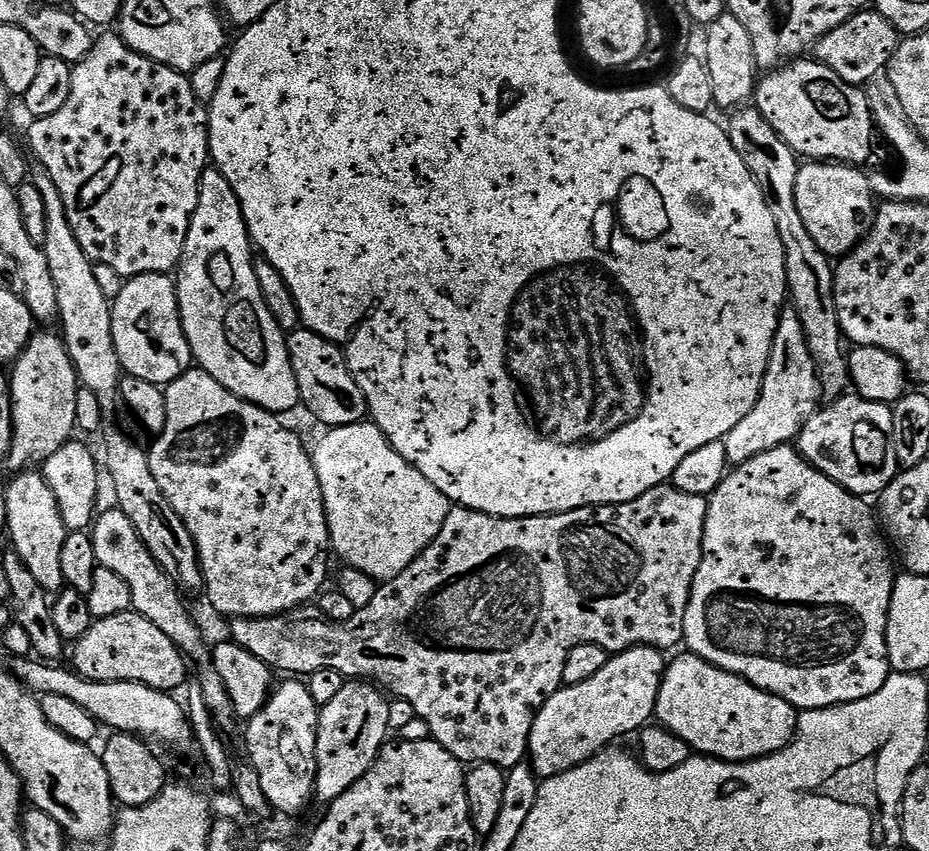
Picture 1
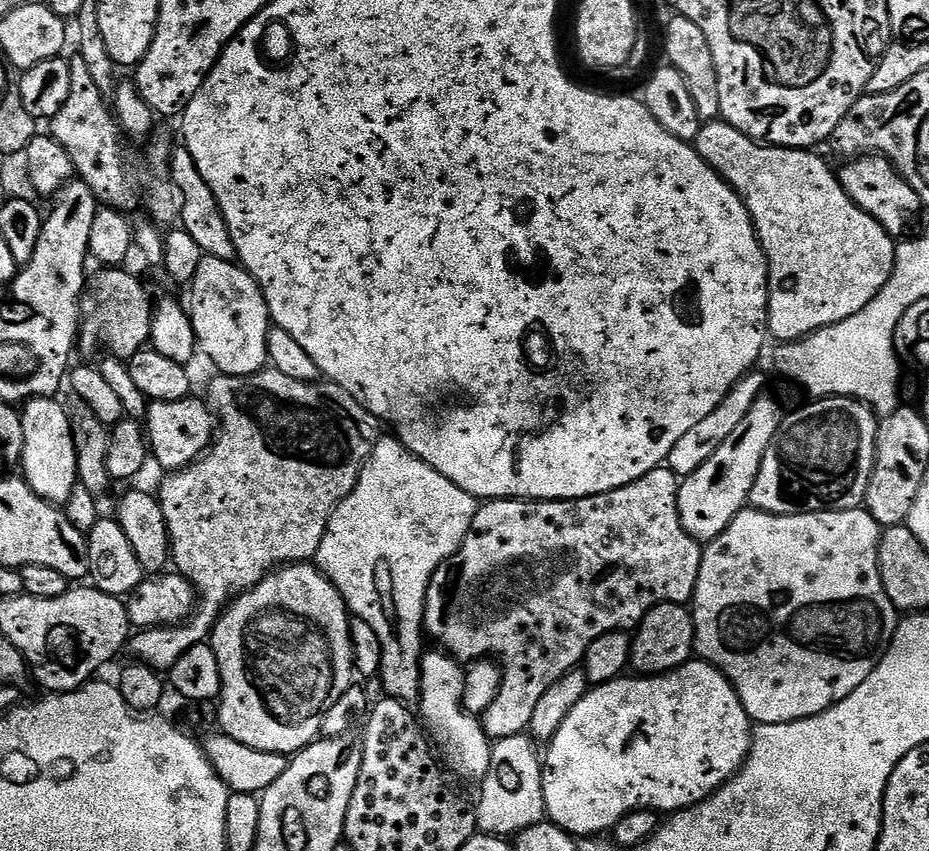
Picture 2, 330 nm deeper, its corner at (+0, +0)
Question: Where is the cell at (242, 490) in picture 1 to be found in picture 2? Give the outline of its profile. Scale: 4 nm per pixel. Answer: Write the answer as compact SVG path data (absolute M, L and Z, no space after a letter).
M185 398L147 405L146 439L151 455L164 470L179 470L195 464L214 440L214 413L203 399Z

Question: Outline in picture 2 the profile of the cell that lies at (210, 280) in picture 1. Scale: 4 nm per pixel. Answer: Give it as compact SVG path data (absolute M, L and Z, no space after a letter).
M205 256L203 260L198 262L198 270L193 274L190 287L192 287L192 308L190 304L190 315L192 318L192 329L196 335L196 343L212 359L212 364L216 367L217 373L226 376L253 376L254 373L261 371L268 364L268 351L266 350L266 338L270 327L270 317L268 315L268 303L260 289L260 283L255 280L249 272L244 271L239 263L223 260L222 258L214 258L213 256Z

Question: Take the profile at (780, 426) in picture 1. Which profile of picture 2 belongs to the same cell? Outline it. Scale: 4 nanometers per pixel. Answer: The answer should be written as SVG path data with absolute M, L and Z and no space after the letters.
M768 394L750 406L750 414L742 418L742 423L734 429L734 434L714 450L714 454L694 474L680 480L678 494L678 514L682 526L695 540L707 542L718 538L726 526L748 504L750 490L754 490L754 482L758 478L758 470L762 466L762 458L774 438L778 434L780 423L786 415L785 409L780 409L776 400L771 400Z

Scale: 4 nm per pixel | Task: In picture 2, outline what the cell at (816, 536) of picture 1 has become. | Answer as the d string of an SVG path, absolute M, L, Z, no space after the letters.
M748 506L732 519L730 526L726 526L726 530L718 534L718 538L707 541L698 570L696 593L690 601L692 625L696 631L694 648L699 659L707 660L732 683L732 689L738 694L749 720L756 724L789 724L795 720L817 716L854 694L854 690L858 690L858 686L862 686L862 682L870 678L885 650L892 643L898 623L896 607L890 602L880 577L881 531L879 522L863 506L854 510L807 512L797 516L775 516Z

